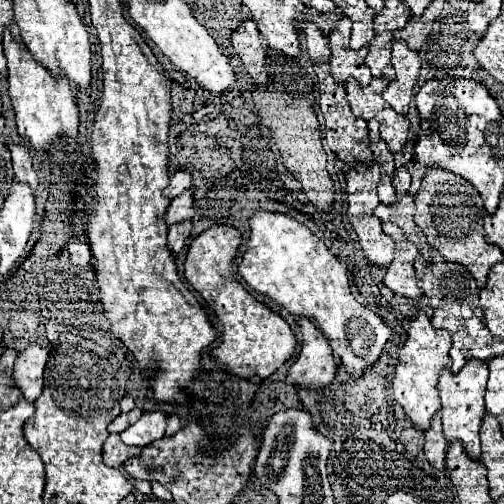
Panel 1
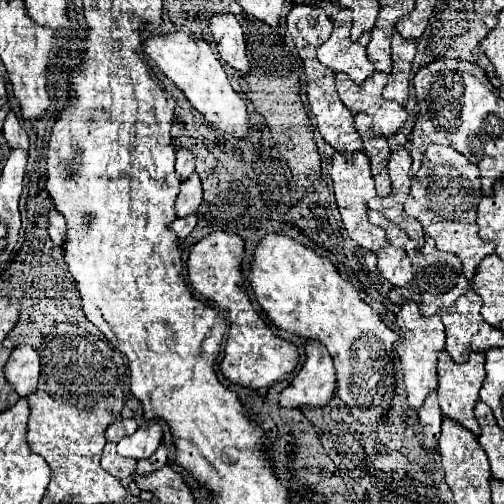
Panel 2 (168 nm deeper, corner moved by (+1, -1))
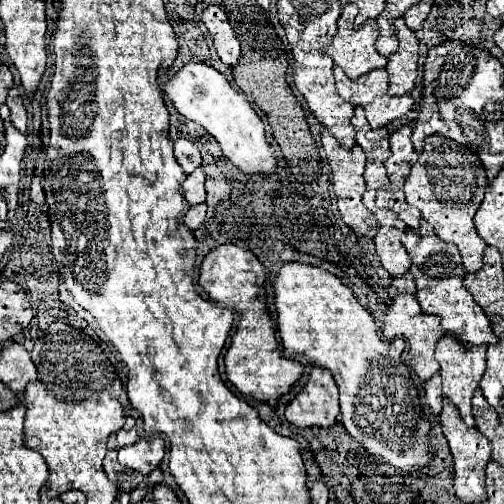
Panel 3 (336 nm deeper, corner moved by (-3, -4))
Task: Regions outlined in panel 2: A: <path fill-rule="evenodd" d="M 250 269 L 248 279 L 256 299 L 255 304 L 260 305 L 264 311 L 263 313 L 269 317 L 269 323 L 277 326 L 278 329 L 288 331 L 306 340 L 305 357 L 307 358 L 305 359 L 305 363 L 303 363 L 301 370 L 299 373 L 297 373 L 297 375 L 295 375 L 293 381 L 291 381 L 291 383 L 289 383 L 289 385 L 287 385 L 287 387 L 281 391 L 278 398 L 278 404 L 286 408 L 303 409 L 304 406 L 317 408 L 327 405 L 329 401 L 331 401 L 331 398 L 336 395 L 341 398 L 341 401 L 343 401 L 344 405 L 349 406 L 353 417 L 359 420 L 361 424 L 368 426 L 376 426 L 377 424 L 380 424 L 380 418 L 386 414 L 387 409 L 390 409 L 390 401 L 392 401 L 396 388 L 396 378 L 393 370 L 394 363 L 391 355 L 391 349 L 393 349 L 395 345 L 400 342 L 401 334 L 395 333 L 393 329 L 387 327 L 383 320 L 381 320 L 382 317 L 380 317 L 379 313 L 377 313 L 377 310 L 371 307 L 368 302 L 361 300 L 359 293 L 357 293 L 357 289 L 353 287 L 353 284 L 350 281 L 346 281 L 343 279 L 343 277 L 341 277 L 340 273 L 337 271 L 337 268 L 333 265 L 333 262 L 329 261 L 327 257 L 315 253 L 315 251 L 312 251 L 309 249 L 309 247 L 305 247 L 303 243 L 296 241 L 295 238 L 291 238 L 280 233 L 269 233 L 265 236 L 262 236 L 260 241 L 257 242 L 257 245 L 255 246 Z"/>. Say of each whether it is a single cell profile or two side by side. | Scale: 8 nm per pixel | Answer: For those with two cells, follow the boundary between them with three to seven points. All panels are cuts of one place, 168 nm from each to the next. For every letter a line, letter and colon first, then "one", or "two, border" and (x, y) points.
A: two, border (306, 340), (313, 339), (320, 342), (332, 358), (335, 372), (335, 394)

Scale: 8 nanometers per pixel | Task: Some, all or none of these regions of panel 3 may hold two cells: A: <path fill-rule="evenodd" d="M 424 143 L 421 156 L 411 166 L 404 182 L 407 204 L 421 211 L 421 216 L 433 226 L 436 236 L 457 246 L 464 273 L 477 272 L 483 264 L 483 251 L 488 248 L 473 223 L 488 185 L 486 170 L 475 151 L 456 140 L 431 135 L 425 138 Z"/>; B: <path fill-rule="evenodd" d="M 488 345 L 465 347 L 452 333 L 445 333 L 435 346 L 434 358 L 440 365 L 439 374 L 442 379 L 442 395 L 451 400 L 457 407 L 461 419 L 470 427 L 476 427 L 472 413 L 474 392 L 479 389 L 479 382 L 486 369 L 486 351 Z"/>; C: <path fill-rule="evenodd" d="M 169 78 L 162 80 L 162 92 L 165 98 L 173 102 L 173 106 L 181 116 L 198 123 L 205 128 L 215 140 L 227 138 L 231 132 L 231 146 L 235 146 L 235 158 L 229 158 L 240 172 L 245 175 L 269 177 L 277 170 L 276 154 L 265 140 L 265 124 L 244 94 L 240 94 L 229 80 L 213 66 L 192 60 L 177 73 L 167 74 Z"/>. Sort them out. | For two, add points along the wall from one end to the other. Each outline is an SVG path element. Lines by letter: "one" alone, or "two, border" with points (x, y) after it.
A: one
B: one
C: one

